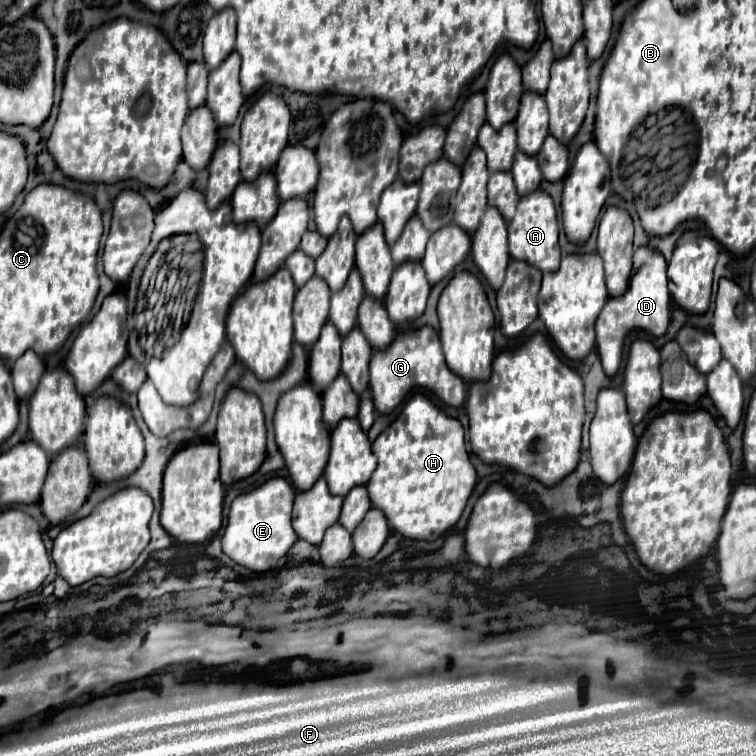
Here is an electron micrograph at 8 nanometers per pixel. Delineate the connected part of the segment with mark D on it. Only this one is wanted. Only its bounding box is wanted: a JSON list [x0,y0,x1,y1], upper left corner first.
[595,253,671,377]

